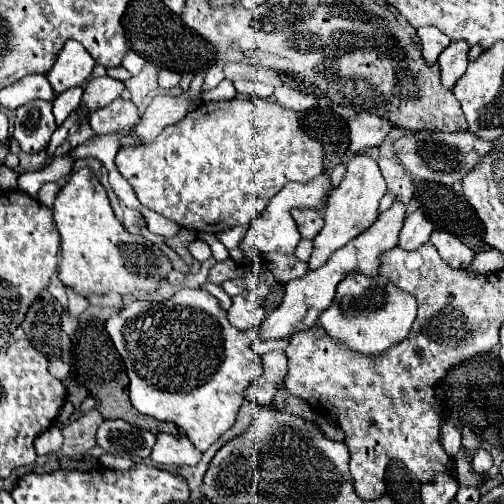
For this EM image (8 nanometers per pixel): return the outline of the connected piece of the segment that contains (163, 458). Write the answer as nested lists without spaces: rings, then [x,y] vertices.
[[[161,432],[151,452],[151,460],[161,466],[195,466],[201,460],[201,452],[189,438],[179,438]]]

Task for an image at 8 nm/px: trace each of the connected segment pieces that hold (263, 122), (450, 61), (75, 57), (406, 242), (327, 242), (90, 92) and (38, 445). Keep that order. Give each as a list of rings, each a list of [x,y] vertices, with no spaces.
[[[235,98],[201,104],[181,124],[165,128],[153,144],[121,148],[115,166],[143,206],[183,228],[219,234],[239,224],[251,224],[287,182],[309,182],[319,176],[323,172],[323,146],[301,130],[297,112],[271,100]]]
[[[459,40],[459,42],[451,42],[449,48],[445,48],[445,52],[441,52],[441,60],[439,60],[441,84],[447,90],[451,90],[455,80],[465,74],[465,68],[469,64],[467,50],[469,50],[469,46],[463,40]]]
[[[69,40],[63,46],[63,52],[57,56],[57,62],[47,72],[47,78],[57,94],[81,86],[87,82],[95,66],[95,60],[89,52],[85,52],[83,44],[77,40]]]
[[[415,210],[405,218],[405,226],[399,236],[399,246],[405,250],[415,250],[429,242],[429,236],[433,232],[433,224],[427,220],[423,210]]]
[[[353,154],[345,164],[345,168],[347,172],[341,184],[327,198],[327,208],[323,214],[325,226],[313,240],[313,252],[307,262],[309,268],[319,268],[325,262],[325,258],[331,256],[333,250],[345,246],[349,240],[365,232],[379,216],[379,200],[385,196],[387,184],[385,184],[385,178],[381,176],[381,170],[375,158],[371,158],[369,154]]]
[[[101,76],[101,78],[91,78],[85,84],[85,92],[83,92],[83,100],[81,106],[85,106],[87,114],[91,110],[97,110],[101,106],[107,106],[109,102],[117,100],[121,96],[121,92],[125,90],[121,80],[113,80],[109,76]]]
[[[51,426],[49,430],[45,430],[37,440],[35,440],[35,450],[39,456],[51,456],[57,454],[63,446],[63,434],[57,426]]]

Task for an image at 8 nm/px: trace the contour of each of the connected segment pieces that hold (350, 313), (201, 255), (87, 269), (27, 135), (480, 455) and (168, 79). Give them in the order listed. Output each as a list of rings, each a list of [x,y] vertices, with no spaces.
[[[353,272],[351,276],[345,276],[337,284],[333,304],[321,314],[319,322],[329,332],[329,336],[335,336],[351,350],[357,350],[361,354],[379,354],[391,348],[393,344],[401,342],[409,334],[415,314],[417,314],[415,298],[397,288],[389,278],[385,276],[369,278],[365,274]]]
[[[193,240],[193,242],[189,244],[189,252],[191,252],[191,256],[193,256],[195,260],[199,260],[199,262],[205,262],[205,260],[211,256],[209,246],[207,246],[205,242],[201,242],[201,240]]]
[[[81,168],[71,176],[71,180],[61,188],[53,204],[53,210],[55,210],[55,224],[61,234],[61,262],[57,264],[57,276],[67,288],[75,290],[79,296],[83,298],[87,298],[89,294],[105,296],[109,292],[117,292],[127,300],[147,296],[157,292],[161,282],[167,280],[169,272],[173,270],[171,258],[167,254],[159,252],[157,246],[149,244],[149,240],[143,234],[131,234],[125,230],[125,226],[113,214],[103,184],[95,178],[95,174],[89,168]]]
[[[31,100],[31,102],[23,104],[21,108],[17,108],[13,138],[21,144],[23,152],[29,152],[29,154],[31,152],[39,152],[39,150],[43,150],[49,144],[51,134],[57,130],[51,108],[53,108],[53,102],[49,102],[49,100]]]
[[[479,448],[477,454],[473,456],[473,468],[475,468],[479,474],[487,474],[491,466],[493,466],[491,454],[489,454],[485,448]]]
[[[163,70],[163,72],[161,72],[161,78],[159,78],[159,86],[163,89],[171,89],[178,86],[180,79],[180,74],[169,72],[169,70]]]

